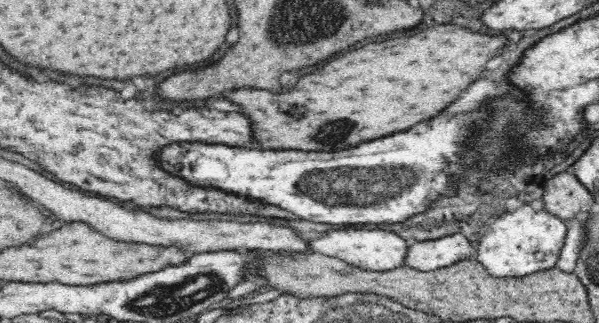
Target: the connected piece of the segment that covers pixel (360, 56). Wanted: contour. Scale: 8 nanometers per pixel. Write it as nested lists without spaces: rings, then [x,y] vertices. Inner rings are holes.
[[[436,26],[410,38],[372,42],[336,56],[328,64],[346,66],[320,66],[312,74],[302,76],[290,92],[274,94],[246,86],[242,90],[226,92],[226,98],[250,120],[252,144],[258,148],[318,148],[334,152],[334,148],[346,148],[346,144],[408,130],[412,124],[434,116],[468,86],[468,78],[482,72],[486,60],[490,60],[502,46],[504,38],[472,34],[454,26]],[[418,56],[420,74],[416,76],[418,68],[414,66]],[[312,80],[322,82],[308,84]],[[360,112],[364,112],[364,116],[360,116]]]

